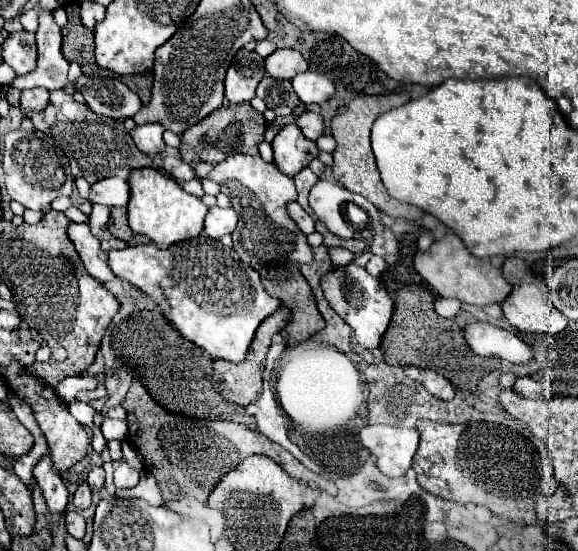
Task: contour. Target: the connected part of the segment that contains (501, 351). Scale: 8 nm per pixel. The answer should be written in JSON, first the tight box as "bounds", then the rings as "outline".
{"bounds":[466,322,536,364],"outline":[[[474,322],[466,328],[466,342],[478,356],[496,356],[510,364],[528,364],[536,352],[522,342],[514,332],[506,332],[500,326],[488,322]]]}

